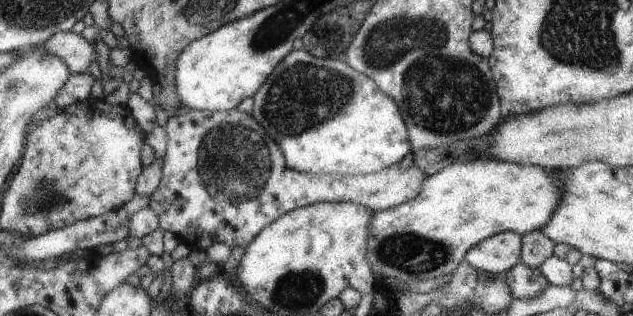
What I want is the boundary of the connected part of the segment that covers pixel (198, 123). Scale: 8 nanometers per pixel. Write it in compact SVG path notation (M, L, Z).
M232 108L228 111L179 111L168 117L163 127L167 144L161 161L161 178L156 191L149 197L149 206L163 231L174 233L177 242L183 242L192 251L205 251L212 243L222 242L228 247L246 247L267 225L287 211L316 202L338 203L350 201L372 211L398 207L410 201L420 191L426 175L416 166L400 169L388 166L376 172L356 175L298 173L284 163L280 147L268 137L264 128L251 114Z

